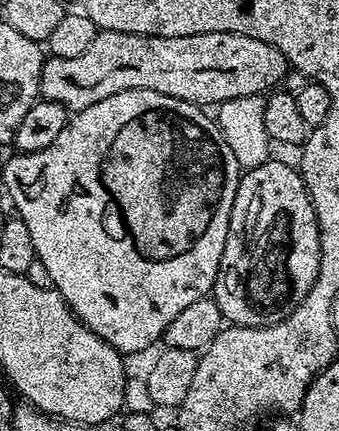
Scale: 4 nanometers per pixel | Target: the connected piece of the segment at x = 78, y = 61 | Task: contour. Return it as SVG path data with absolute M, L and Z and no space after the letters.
M101 30L96 33L86 52L69 58L49 57L45 61L40 73L40 98L45 102L62 104L70 112L75 112L82 108L90 108L90 104L98 104L98 100L106 100L106 96L118 96L118 92L149 90L162 92L162 96L174 96L178 100L201 108L216 108L226 100L238 100L242 96L255 94L263 95L279 87L289 73L290 67L286 56L281 50L274 48L274 44L266 44L266 40L242 36L238 32L202 32L194 36L163 38Z

